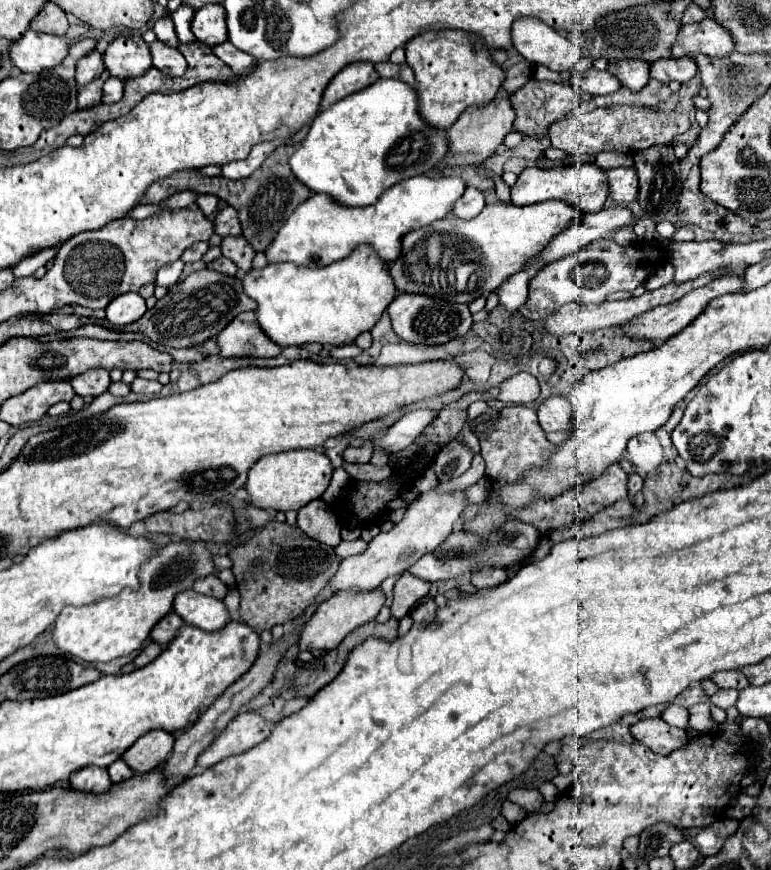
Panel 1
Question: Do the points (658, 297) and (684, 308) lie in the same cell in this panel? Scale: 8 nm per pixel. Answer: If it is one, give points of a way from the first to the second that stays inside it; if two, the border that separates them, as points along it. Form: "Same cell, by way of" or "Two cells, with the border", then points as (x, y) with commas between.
Two cells, with the border (621, 327), (622, 324), (628, 323), (630, 320), (652, 311), (658, 306), (672, 304), (672, 302), (679, 300), (688, 292), (705, 286), (720, 276)

